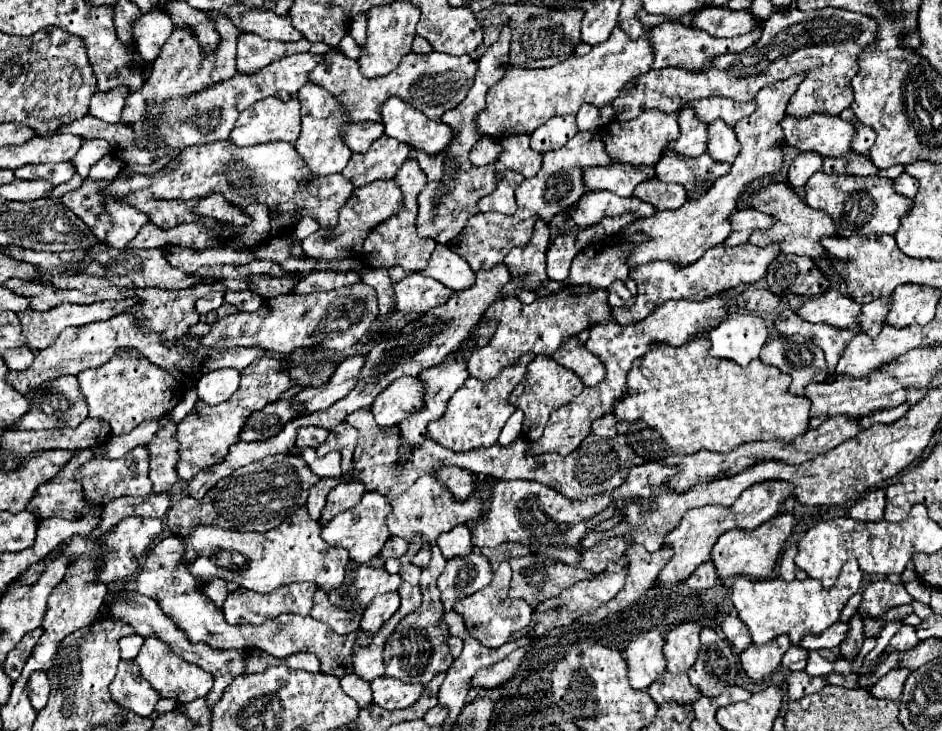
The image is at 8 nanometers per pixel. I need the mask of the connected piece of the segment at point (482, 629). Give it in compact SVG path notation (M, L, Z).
M502 561L498 571L494 573L492 583L488 587L480 589L480 591L464 597L464 599L460 599L460 603L456 603L456 607L454 607L454 611L464 617L468 633L472 637L476 637L486 647L500 647L500 645L504 645L508 641L510 633L522 631L524 627L530 625L532 607L526 601L522 601L522 599L510 599L508 597L510 577L512 577L510 565L508 565L508 561Z

